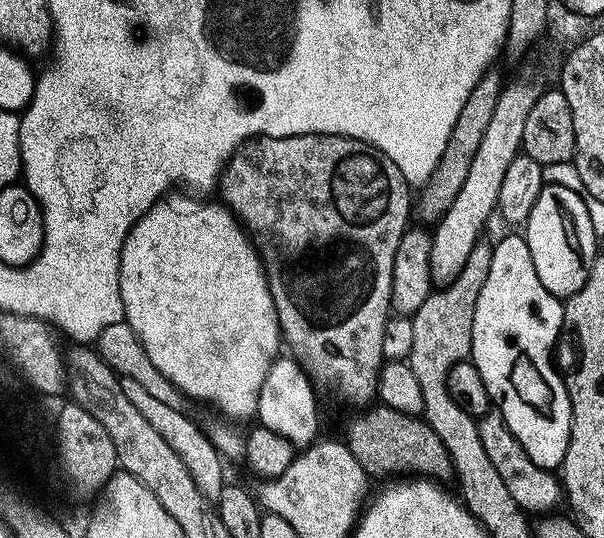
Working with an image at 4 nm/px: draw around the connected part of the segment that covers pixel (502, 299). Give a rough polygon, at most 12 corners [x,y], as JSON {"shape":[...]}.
{"shape":[[521,233],[493,243],[470,358],[528,460],[568,452],[563,303]]}

